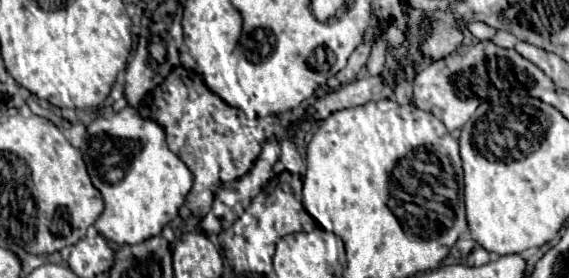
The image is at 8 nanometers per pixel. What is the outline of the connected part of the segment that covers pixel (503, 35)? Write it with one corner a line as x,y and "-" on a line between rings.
498,31
498,35
492,39
496,45
500,45
502,49
512,49
516,43
518,43
518,39
512,35
512,33
508,33
508,31

